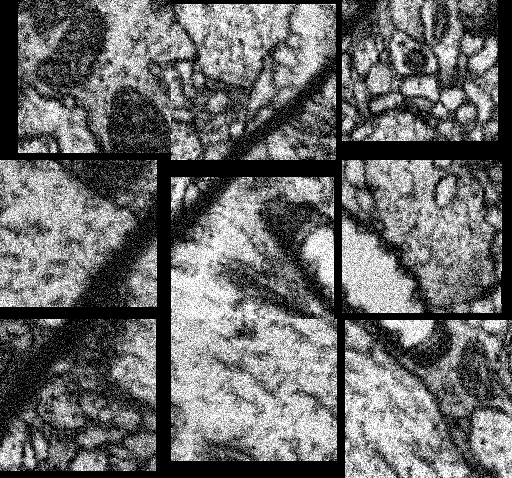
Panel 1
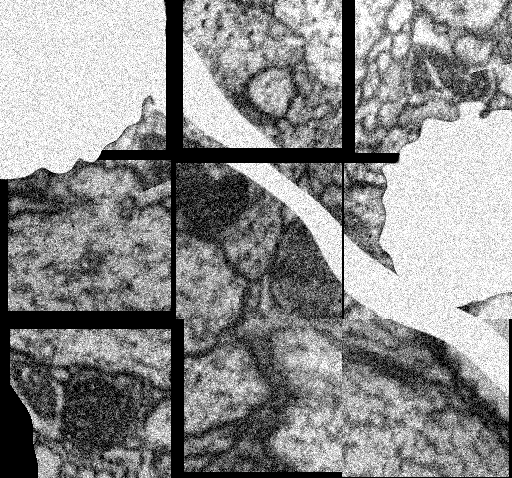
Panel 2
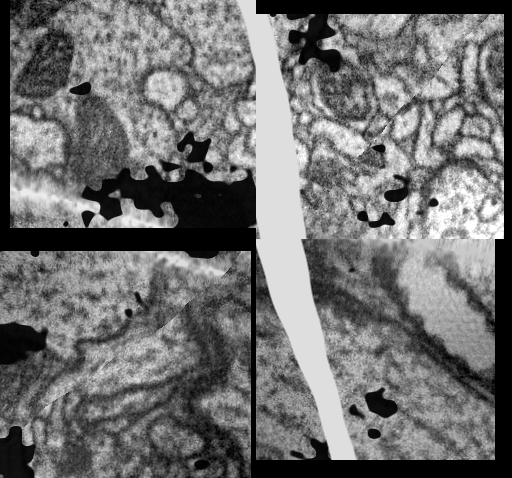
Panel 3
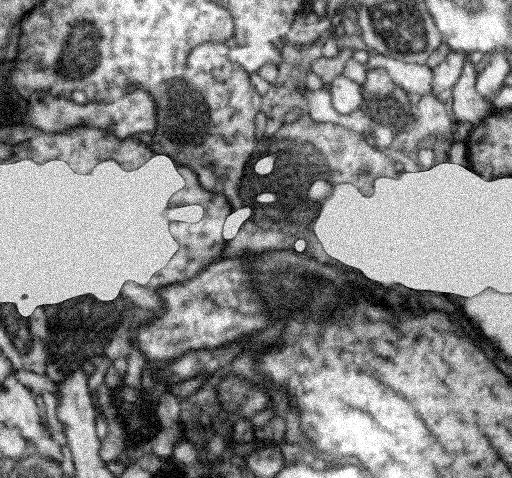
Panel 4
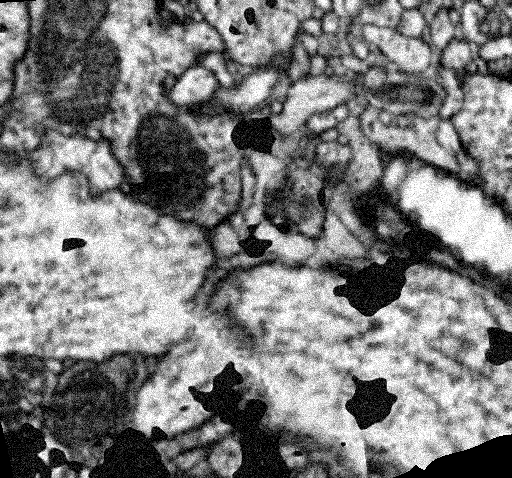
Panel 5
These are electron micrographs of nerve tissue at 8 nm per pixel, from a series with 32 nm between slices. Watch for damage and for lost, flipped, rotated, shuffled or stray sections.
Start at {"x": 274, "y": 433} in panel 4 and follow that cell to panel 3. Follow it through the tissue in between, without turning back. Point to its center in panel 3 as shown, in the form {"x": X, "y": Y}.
{"x": 212, "y": 471}

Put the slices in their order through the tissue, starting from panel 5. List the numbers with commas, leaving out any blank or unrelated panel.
5, 1, 2, 3, 4

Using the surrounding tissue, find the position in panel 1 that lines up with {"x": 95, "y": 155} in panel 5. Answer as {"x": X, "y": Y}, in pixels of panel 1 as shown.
{"x": 67, "y": 123}

